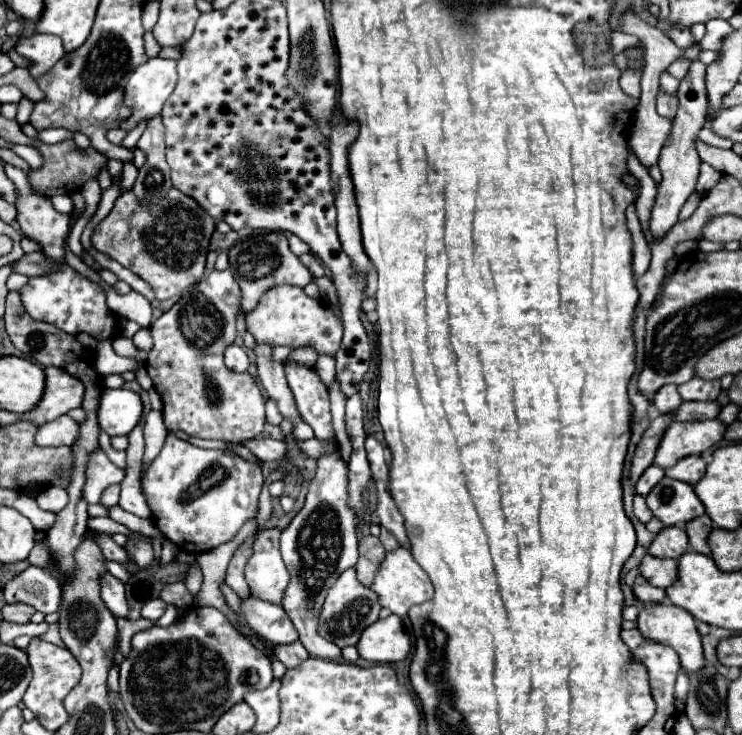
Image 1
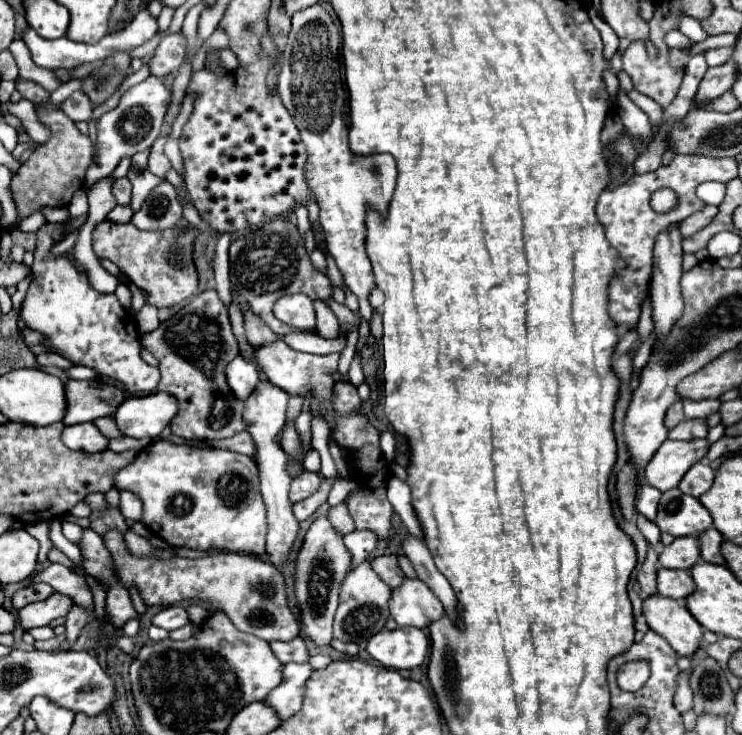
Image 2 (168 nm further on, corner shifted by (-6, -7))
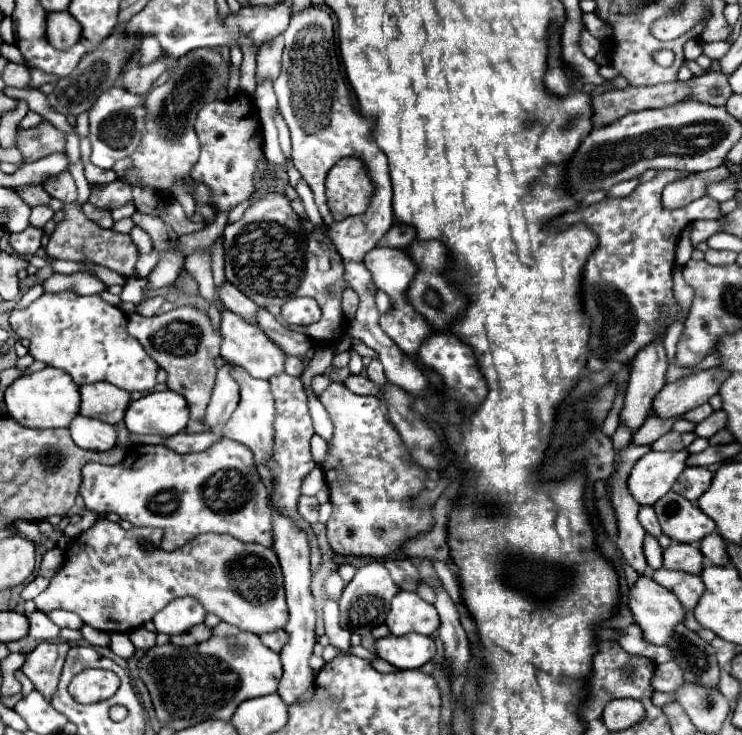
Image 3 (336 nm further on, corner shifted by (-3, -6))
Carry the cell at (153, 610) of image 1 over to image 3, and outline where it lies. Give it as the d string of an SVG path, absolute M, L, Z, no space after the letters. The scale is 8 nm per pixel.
M180 597L170 601L168 607L164 607L160 613L154 615L154 627L158 633L180 635L192 629L194 625L202 623L204 617L206 617L206 611L196 599Z

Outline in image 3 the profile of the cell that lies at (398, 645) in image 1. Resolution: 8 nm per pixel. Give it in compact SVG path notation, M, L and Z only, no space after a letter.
M406 633L406 635L386 635L382 639L376 641L376 655L384 661L388 661L390 665L394 665L396 669L420 669L424 663L428 663L436 653L436 645L432 641L432 637L428 635L420 635L420 633Z

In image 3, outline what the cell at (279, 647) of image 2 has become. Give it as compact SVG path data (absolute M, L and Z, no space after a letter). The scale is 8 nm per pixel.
M280 629L280 631L276 631L276 633L260 635L260 639L262 639L262 643L264 643L266 647L270 647L270 649L276 651L276 653L280 653L282 647L284 647L284 643L288 643L288 633L286 633L284 629Z

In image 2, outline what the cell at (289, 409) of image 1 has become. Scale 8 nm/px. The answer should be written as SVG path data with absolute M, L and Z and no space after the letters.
M247 308L247 312L243 312L243 326L245 326L249 344L253 344L255 348L279 340L279 336L257 314L253 314L251 308Z

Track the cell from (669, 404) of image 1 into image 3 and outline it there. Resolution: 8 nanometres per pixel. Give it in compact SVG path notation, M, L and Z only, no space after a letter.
M650 415L644 425L634 433L634 441L636 443L648 443L652 445L658 437L662 437L664 433L668 433L672 429L672 425L676 423L676 419L662 419L662 417L656 417L656 415Z

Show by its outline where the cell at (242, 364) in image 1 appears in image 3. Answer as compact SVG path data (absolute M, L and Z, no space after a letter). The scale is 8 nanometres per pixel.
M224 363L216 377L216 387L206 411L206 421L210 427L224 425L228 417L234 413L240 401L240 385L232 377L232 365Z

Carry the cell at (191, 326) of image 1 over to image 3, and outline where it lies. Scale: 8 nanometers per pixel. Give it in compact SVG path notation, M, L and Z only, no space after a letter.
M182 305L178 309L154 317L142 317L136 313L128 317L128 333L136 337L146 349L146 353L168 373L166 387L180 393L188 401L190 419L184 431L186 433L210 431L206 423L206 407L210 403L216 381L218 367L214 361L216 357L220 357L222 333L212 325L208 313L192 305Z

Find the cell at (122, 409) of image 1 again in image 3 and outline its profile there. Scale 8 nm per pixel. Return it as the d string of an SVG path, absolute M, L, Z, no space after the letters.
M174 391L150 393L132 401L124 413L124 425L130 433L172 437L188 423L188 403Z

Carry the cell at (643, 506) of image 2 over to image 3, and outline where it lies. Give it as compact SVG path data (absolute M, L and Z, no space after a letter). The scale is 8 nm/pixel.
M642 505L642 507L640 507L640 513L638 513L638 519L640 519L642 527L646 529L646 533L652 533L652 535L656 535L656 537L662 533L652 505Z

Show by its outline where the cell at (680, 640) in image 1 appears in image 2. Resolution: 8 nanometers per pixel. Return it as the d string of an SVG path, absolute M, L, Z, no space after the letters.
M661 594L647 596L643 600L643 616L649 628L663 636L679 656L693 656L699 648L703 628L683 600L671 600Z

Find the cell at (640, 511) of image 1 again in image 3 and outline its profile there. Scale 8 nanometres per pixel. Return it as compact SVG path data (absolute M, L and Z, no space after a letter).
M646 535L646 539L644 539L644 555L646 555L646 561L648 561L650 569L660 569L662 567L662 547L660 547L656 537Z

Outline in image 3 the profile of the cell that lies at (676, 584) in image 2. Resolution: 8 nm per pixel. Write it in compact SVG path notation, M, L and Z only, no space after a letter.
M664 567L652 571L652 579L656 583L660 583L662 587L666 587L668 591L672 591L680 599L680 603L688 611L688 617L686 617L688 629L698 633L702 627L696 623L696 619L692 615L692 609L696 607L700 595L704 593L702 579L698 575L690 575L690 573L684 573L684 571L670 571L670 569L664 569Z

